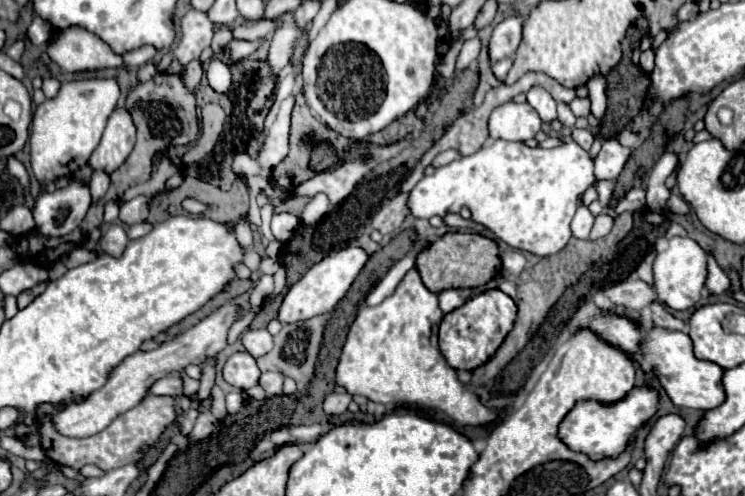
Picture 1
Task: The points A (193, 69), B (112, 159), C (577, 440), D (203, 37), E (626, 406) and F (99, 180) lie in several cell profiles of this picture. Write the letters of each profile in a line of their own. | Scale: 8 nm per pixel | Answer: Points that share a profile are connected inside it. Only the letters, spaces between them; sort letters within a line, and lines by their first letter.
A
B
C E
D
F

